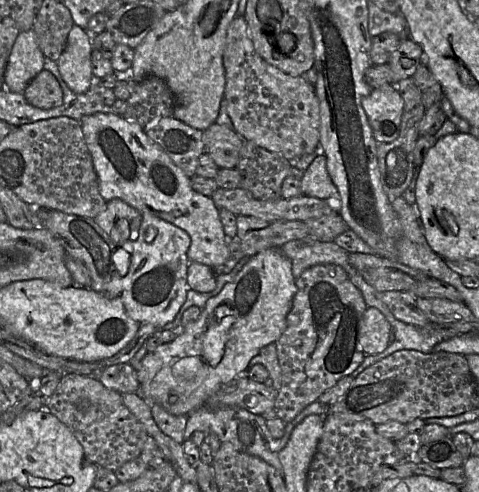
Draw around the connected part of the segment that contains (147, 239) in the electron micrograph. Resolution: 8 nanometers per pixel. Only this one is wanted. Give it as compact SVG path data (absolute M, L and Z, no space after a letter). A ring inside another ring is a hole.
M151 213L141 214L142 222L139 236L136 240L130 237L124 242L115 244L128 251L130 263L127 273L121 276L115 269L110 282L107 284L106 297L120 299L128 316L140 324L153 324L157 328L163 328L172 322L181 306L186 300L187 291L190 289L187 283L187 269L189 260L187 251L190 246L190 236L181 228L158 218Z

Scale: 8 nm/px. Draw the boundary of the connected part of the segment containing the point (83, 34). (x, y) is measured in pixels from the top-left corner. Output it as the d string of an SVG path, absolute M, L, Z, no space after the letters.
M74 24L57 65L62 79L76 94L86 93L94 81L92 51L92 35Z

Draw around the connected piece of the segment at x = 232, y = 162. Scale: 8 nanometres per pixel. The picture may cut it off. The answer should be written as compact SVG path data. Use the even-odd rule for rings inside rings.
M215 122L203 131L203 142L219 168L236 167L244 140L234 128Z

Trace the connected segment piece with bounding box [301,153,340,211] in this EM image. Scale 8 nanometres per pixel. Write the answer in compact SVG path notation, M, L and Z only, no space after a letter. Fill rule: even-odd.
M317 154L304 171L301 180L301 193L305 196L333 201L336 203L336 211L339 211L340 197L337 187L327 171L327 162L324 154Z

